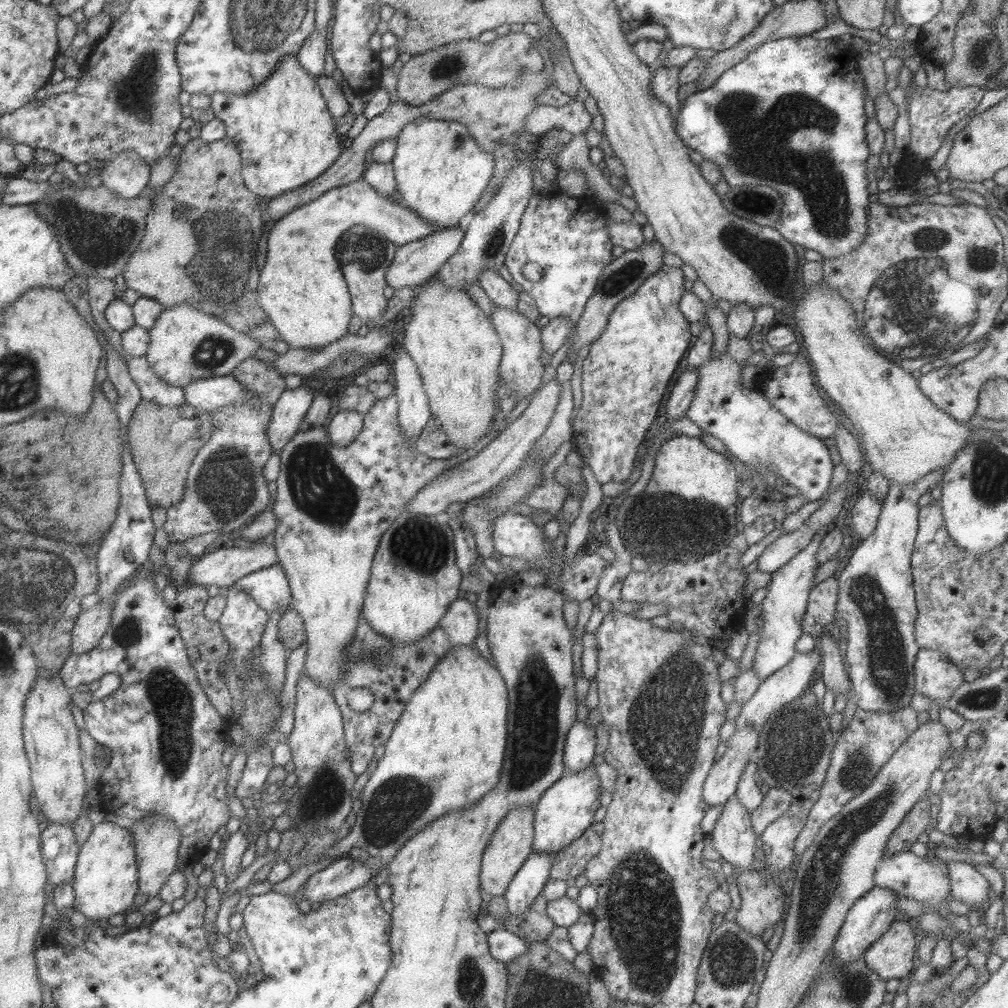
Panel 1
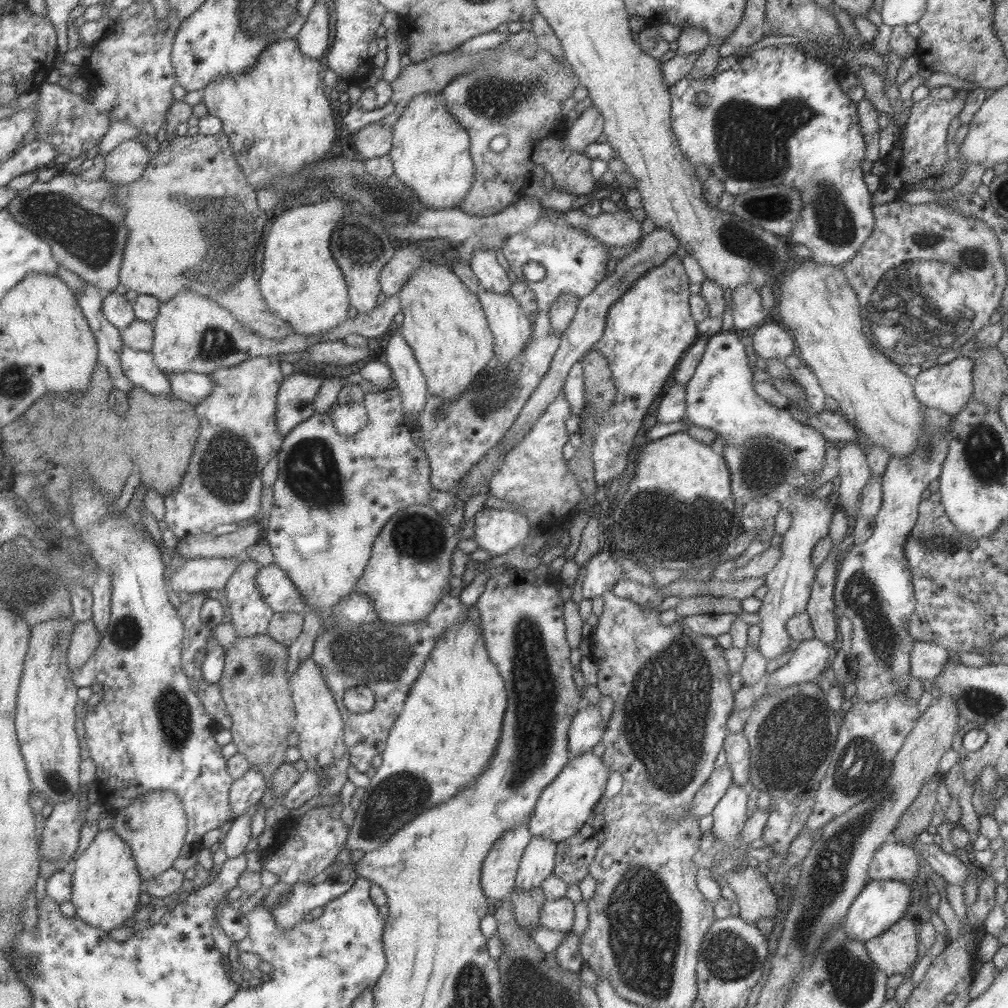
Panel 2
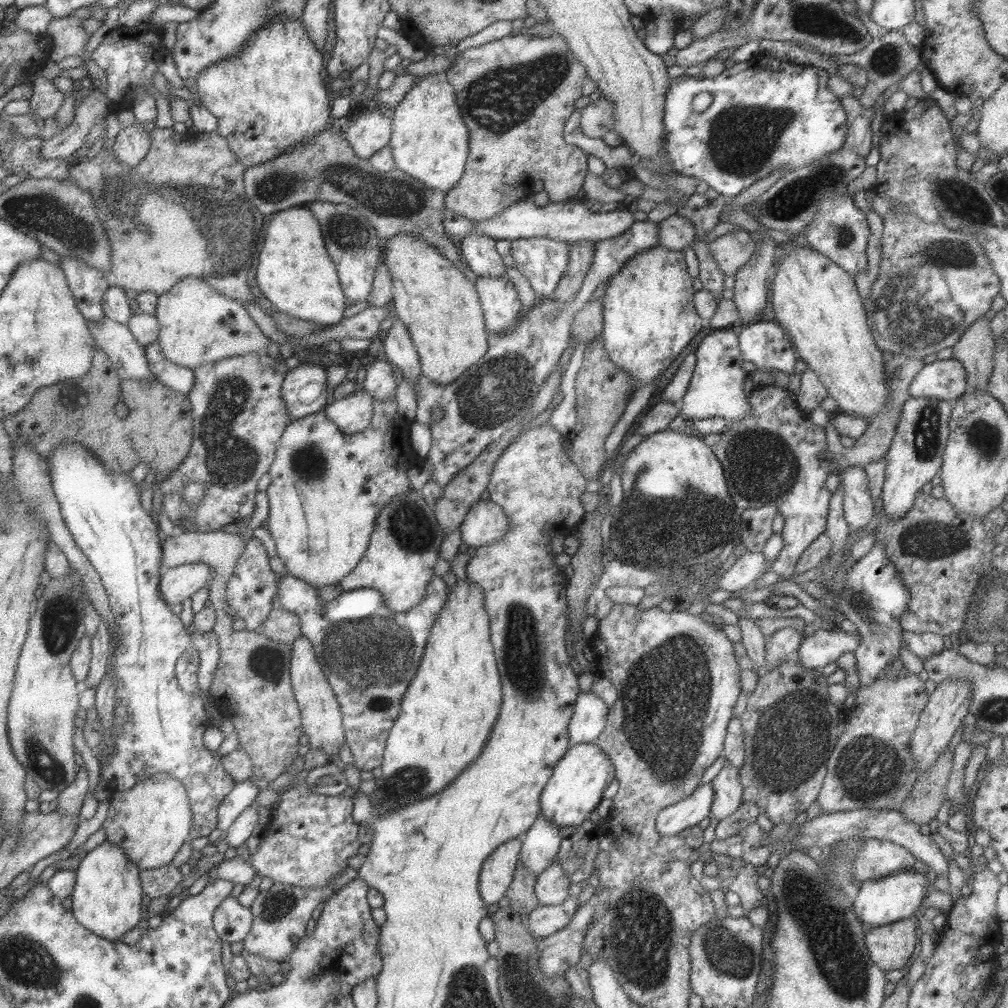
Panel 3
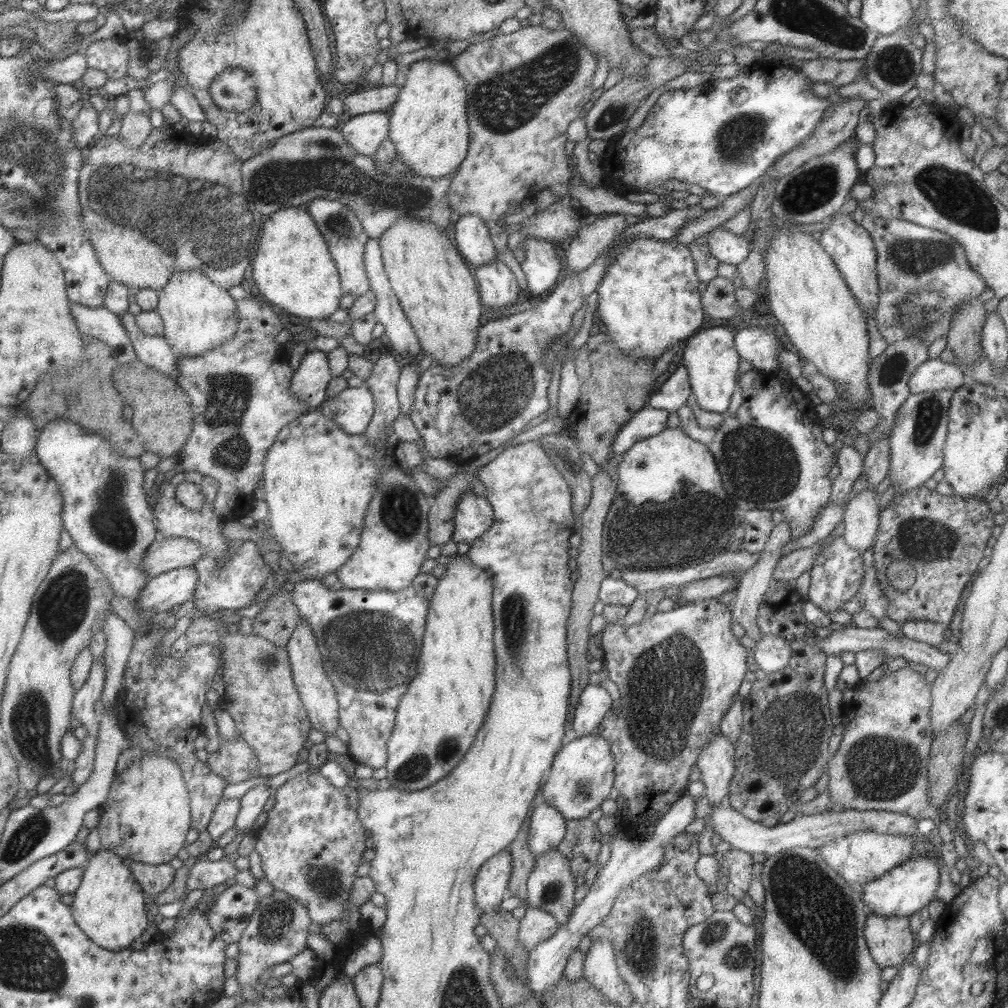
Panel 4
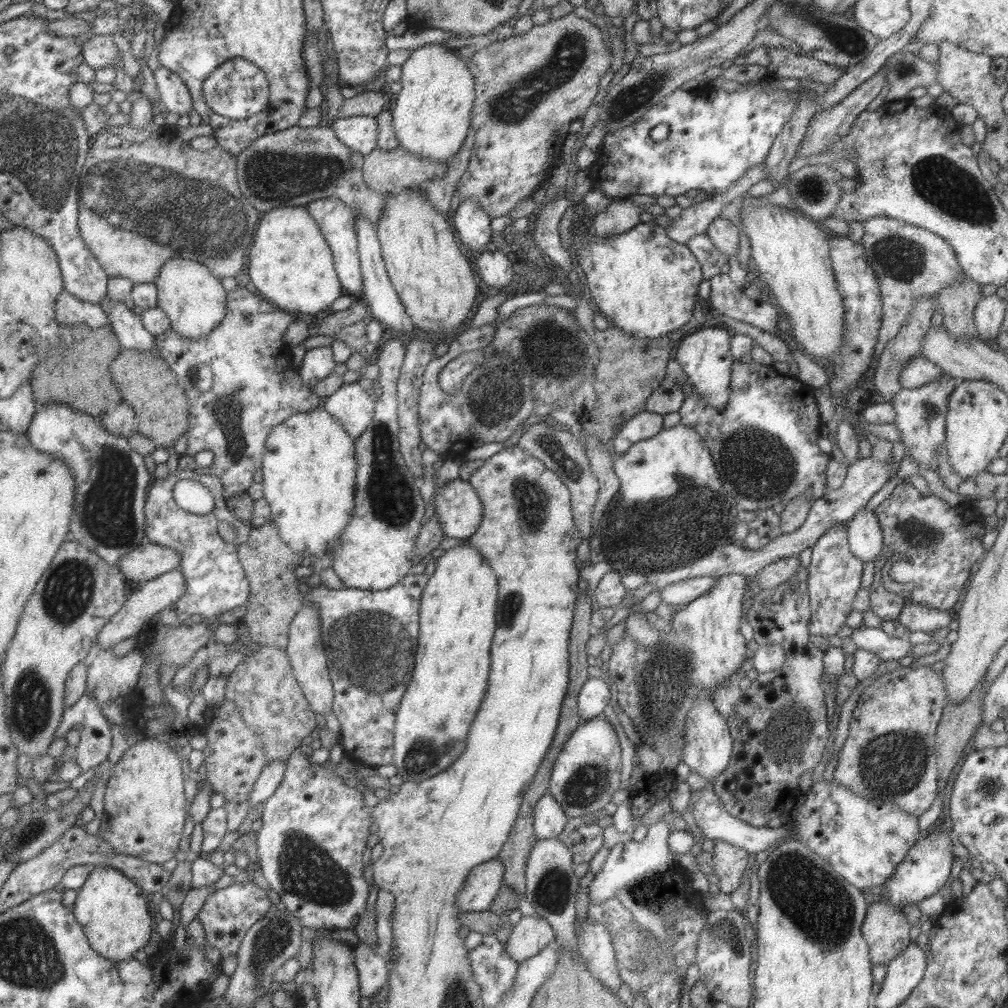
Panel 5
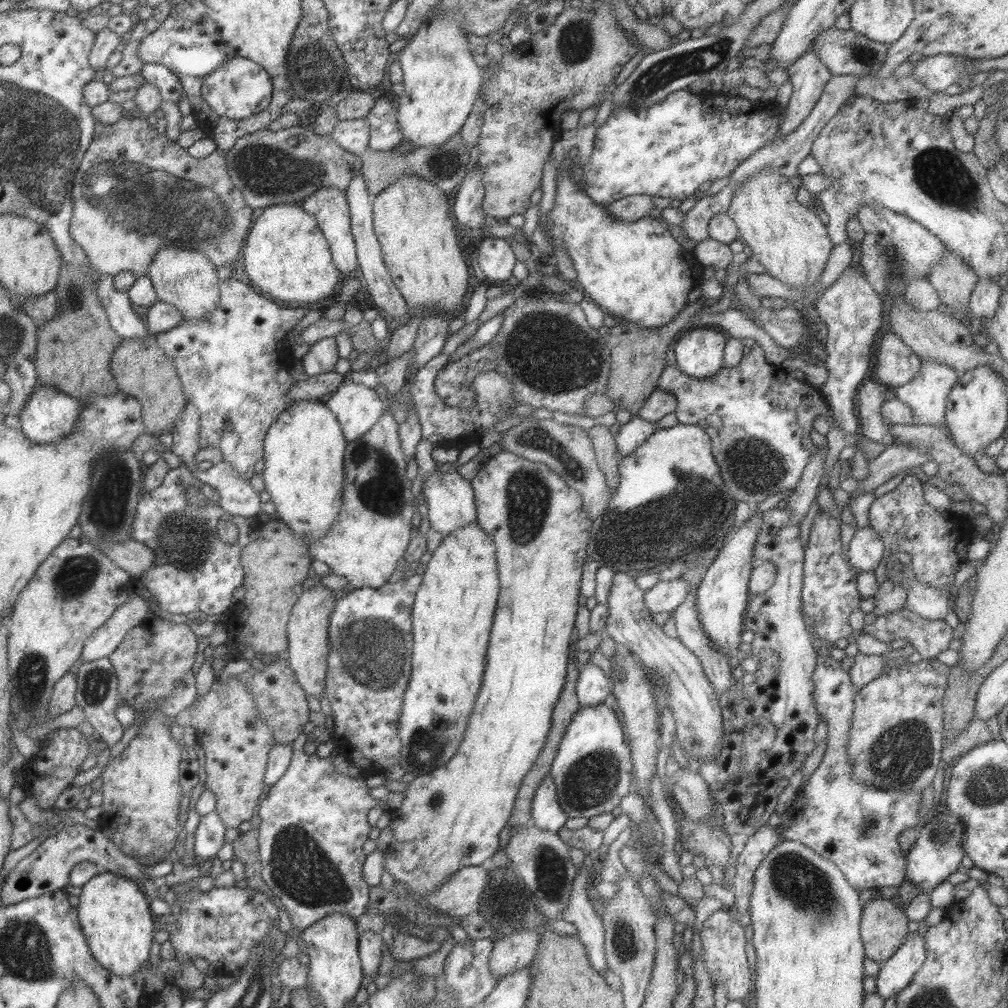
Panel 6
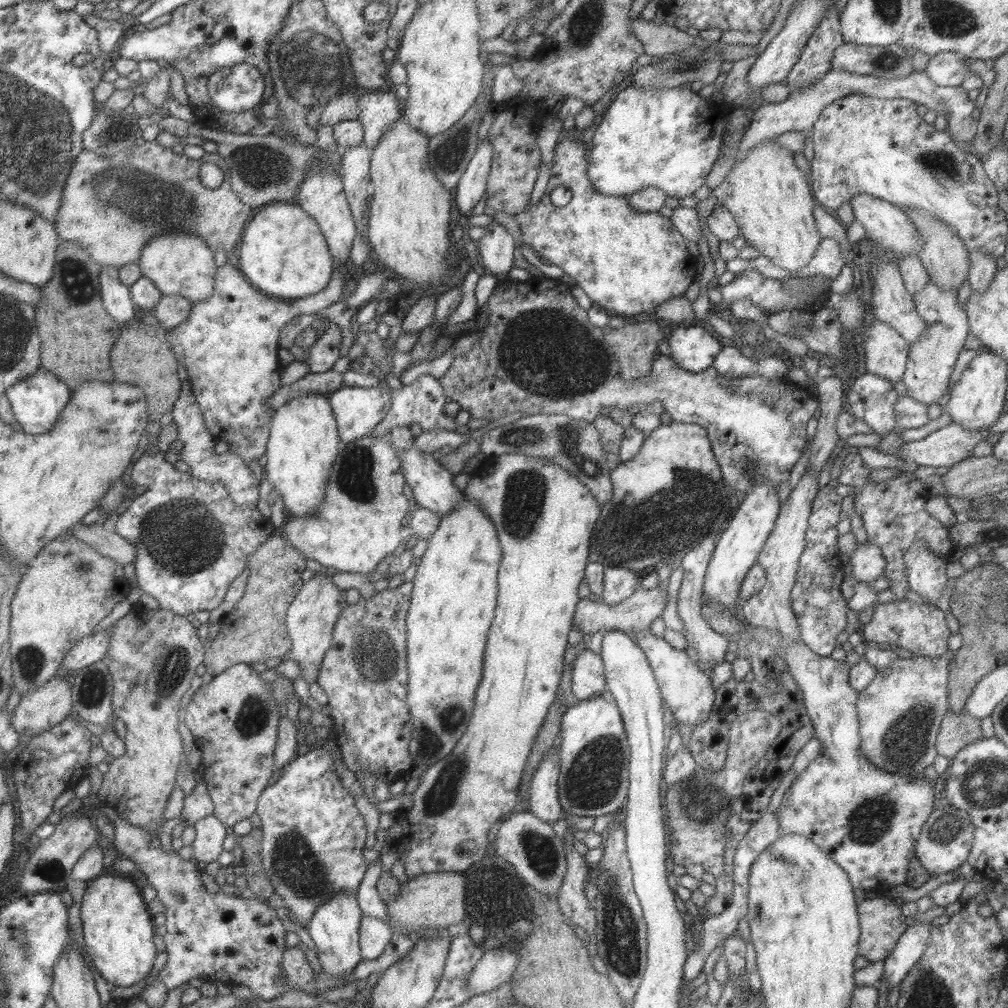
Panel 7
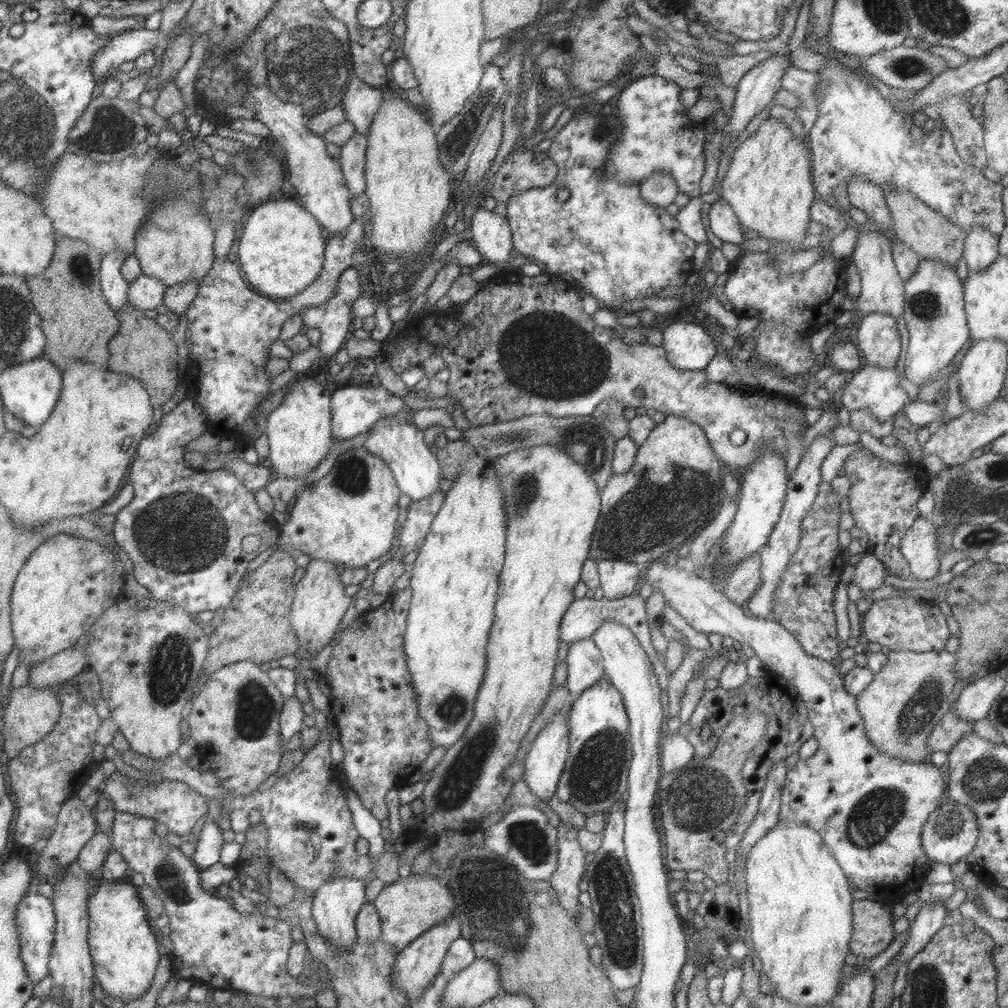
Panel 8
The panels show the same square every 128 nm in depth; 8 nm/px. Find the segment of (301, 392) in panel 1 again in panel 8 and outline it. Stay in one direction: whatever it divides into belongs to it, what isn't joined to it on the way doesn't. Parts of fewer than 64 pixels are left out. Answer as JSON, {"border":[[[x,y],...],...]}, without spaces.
{"border":[[[351,266],[347,267],[337,279],[336,287],[333,291],[334,295],[331,295],[323,304],[310,306],[298,312],[303,329],[319,329],[320,339],[318,341],[318,350],[320,352],[320,358],[324,361],[331,361],[339,348],[341,348],[341,344],[344,344],[347,337],[351,334],[353,320],[351,304],[356,302],[357,298],[362,294],[361,286],[357,280],[358,274],[355,269]]]}

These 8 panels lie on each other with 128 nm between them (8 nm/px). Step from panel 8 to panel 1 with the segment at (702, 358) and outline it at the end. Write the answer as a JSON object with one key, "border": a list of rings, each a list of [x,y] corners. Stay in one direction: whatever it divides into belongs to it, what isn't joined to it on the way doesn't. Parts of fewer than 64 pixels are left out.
{"border":[[[726,350],[725,353],[718,355],[699,367],[693,398],[684,416],[694,422],[703,432],[720,440],[726,450],[741,463],[753,467],[765,465],[775,476],[783,477],[787,484],[799,489],[799,494],[797,494],[799,498],[805,498],[808,502],[817,500],[827,490],[833,468],[833,462],[829,459],[829,452],[823,440],[803,432],[790,423],[756,387],[743,386],[741,364],[730,358]]]}

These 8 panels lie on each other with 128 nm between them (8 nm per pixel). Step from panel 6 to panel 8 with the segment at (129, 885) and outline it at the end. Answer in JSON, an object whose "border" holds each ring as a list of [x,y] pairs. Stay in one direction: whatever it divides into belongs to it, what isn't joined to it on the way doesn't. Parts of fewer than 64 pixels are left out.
{"border":[[[128,880],[95,882],[96,891],[90,895],[88,906],[87,942],[94,970],[94,981],[111,996],[131,1002],[143,996],[153,980],[159,950],[158,935],[146,917],[138,889]]]}

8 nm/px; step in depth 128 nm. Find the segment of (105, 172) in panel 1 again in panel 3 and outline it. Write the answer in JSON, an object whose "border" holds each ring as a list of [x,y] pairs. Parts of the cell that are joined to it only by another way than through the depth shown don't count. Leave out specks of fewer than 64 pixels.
{"border":[[[135,122],[131,126],[121,128],[116,134],[111,152],[113,158],[126,167],[132,167],[141,162],[149,150],[148,132],[143,130],[142,125]]]}

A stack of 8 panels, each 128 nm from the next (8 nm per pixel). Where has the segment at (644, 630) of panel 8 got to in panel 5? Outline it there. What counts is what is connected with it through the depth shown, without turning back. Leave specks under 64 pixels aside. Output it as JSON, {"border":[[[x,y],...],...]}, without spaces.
{"border":[[[699,576],[693,579],[683,579],[659,591],[661,603],[670,606],[687,605],[691,600],[695,600],[697,596],[701,596],[703,592],[707,592],[711,586],[715,584],[715,579],[710,577]]]}

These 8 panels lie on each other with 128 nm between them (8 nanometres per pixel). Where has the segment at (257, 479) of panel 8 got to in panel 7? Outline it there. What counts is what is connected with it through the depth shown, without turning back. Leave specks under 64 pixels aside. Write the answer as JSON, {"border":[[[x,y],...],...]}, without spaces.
{"border":[[[187,382],[180,383],[180,393],[172,406],[172,420],[177,425],[179,439],[183,446],[179,452],[181,460],[188,465],[190,473],[199,480],[218,480],[227,489],[233,504],[256,505],[259,494],[259,481],[254,477],[253,471],[240,456],[225,451],[215,454],[213,446],[217,440],[213,439],[204,423],[201,409],[195,402],[191,387]]]}

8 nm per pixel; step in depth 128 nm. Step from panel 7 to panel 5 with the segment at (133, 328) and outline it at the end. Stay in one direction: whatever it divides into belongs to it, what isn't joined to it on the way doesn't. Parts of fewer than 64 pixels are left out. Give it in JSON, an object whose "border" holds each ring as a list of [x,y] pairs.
{"border":[[[121,348],[118,356],[109,364],[111,380],[118,388],[123,402],[127,403],[135,413],[135,433],[151,439],[156,447],[165,448],[173,446],[180,436],[188,430],[188,398],[178,385],[178,378],[168,368],[167,364],[158,356],[157,352],[136,351],[135,349]]]}

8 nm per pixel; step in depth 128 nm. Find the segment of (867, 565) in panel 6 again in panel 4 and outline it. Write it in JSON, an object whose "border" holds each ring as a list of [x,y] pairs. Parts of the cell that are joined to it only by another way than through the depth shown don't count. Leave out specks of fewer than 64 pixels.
{"border":[[[869,488],[858,492],[848,500],[842,514],[845,544],[857,552],[872,548],[878,529],[878,501]]]}

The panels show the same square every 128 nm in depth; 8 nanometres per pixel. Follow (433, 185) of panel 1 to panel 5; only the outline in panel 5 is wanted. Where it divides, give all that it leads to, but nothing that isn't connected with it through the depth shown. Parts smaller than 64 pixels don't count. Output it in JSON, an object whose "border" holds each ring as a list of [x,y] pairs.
{"border":[[[443,43],[423,44],[410,50],[409,57],[400,67],[401,90],[393,97],[394,108],[391,112],[391,124],[398,147],[409,154],[445,162],[461,148],[465,135],[470,128],[471,109],[473,109],[474,78],[467,68],[466,61],[456,55],[456,49]]]}

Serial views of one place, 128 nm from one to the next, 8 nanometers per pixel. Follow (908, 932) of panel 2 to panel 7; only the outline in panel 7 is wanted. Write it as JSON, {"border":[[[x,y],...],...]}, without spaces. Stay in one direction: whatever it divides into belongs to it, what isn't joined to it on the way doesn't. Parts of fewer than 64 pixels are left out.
{"border":[[[885,895],[864,899],[859,904],[856,904],[856,909],[860,928],[857,954],[873,962],[884,959],[890,954],[899,935],[908,927],[905,925],[906,916],[903,916],[900,911],[899,902]]]}

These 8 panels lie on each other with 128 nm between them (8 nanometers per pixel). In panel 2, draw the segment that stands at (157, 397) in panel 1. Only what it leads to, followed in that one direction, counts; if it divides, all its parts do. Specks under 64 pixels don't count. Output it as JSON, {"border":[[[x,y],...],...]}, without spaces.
{"border":[[[123,343],[119,351],[119,366],[133,385],[154,395],[170,396],[169,381],[154,364],[150,351],[135,350]]]}

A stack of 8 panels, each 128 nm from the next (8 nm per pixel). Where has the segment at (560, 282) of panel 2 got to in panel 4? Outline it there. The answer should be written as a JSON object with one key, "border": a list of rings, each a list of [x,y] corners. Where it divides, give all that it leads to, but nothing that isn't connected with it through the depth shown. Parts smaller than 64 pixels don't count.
{"border":[[[527,237],[525,242],[520,243],[525,250],[520,268],[526,278],[527,295],[531,298],[545,296],[561,272],[561,264],[557,257],[561,250],[553,248],[545,239]]]}

